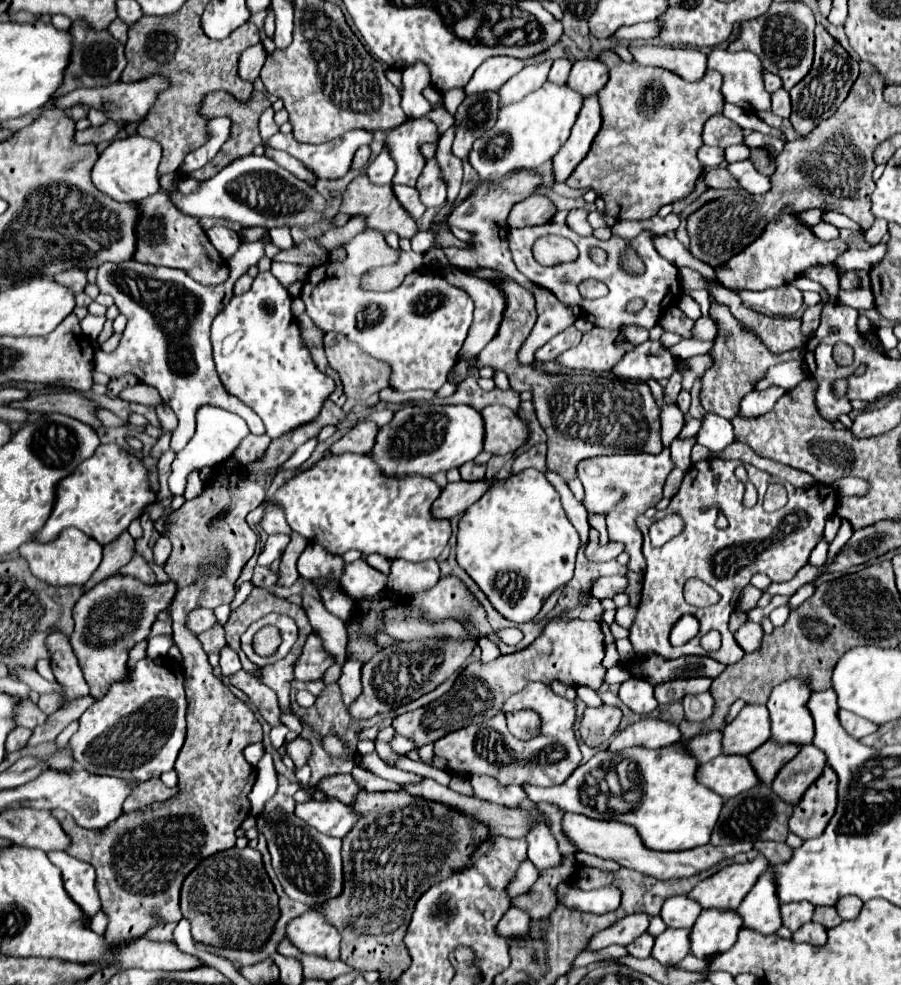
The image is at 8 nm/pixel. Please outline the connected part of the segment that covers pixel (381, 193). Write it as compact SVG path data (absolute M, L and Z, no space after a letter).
M357 176L353 182L349 182L345 194L343 194L343 208L341 212L349 214L349 218L353 216L367 216L367 228L377 230L381 234L389 234L395 232L399 238L413 238L419 230L415 220L407 214L407 210L399 204L399 200L395 198L391 186L375 186L367 180L367 176Z

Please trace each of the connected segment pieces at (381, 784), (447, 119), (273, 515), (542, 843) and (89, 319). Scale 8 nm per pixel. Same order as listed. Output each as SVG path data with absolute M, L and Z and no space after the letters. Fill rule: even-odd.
M357 766L353 768L351 776L357 780L357 784L361 784L361 788L365 788L369 792L400 791L404 787L404 785L395 784L395 781L383 780L383 778L375 776L375 774L371 774L371 772L363 770L363 768L357 768Z
M443 106L432 108L431 112L427 114L427 118L436 123L440 135L454 125L455 122L454 117Z
M269 508L265 518L261 520L261 528L267 532L267 534L275 534L275 532L285 532L285 534L291 534L291 528L287 526L285 522L285 516L279 508Z
M533 828L529 836L525 836L529 850L527 858L535 864L537 870L547 870L547 868L557 868L561 866L561 854L557 852L557 842L551 836L549 828Z
M87 314L87 316L81 320L81 330L85 332L85 336L89 336L91 340L95 340L95 338L99 336L99 332L103 330L103 324L105 324L105 316Z

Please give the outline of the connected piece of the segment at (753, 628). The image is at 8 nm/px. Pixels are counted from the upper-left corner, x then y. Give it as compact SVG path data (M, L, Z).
M747 622L745 626L741 626L741 630L737 630L735 640L741 644L741 648L745 652L753 652L761 646L761 638L763 638L763 630L759 624Z

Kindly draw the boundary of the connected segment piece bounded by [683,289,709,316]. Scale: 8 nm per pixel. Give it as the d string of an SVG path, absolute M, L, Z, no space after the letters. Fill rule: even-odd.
M683 289L683 293L690 295L694 300L697 300L699 306L701 306L701 312L703 316L707 316L707 310L709 310L709 294L707 290L687 290Z

